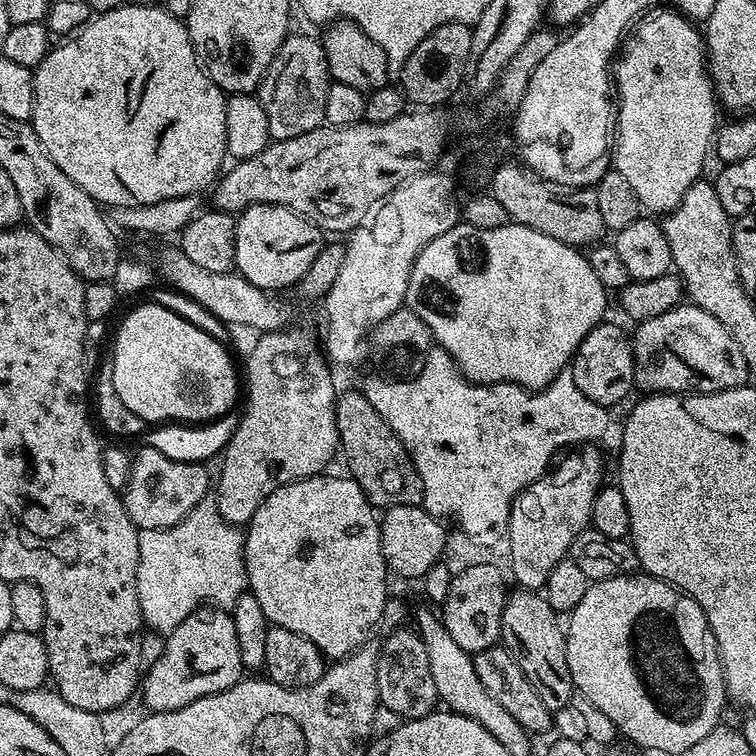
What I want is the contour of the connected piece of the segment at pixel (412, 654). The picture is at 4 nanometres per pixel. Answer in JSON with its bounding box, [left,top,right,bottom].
[378,626,438,720]

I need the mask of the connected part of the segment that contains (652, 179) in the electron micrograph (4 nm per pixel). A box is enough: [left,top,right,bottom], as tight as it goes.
[614,10,718,214]

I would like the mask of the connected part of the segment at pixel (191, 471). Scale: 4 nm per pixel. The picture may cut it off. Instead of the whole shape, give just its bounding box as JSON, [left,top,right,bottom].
[122,446,210,530]

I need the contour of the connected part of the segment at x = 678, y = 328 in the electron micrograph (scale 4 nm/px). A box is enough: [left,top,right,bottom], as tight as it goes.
[631,302,750,394]

